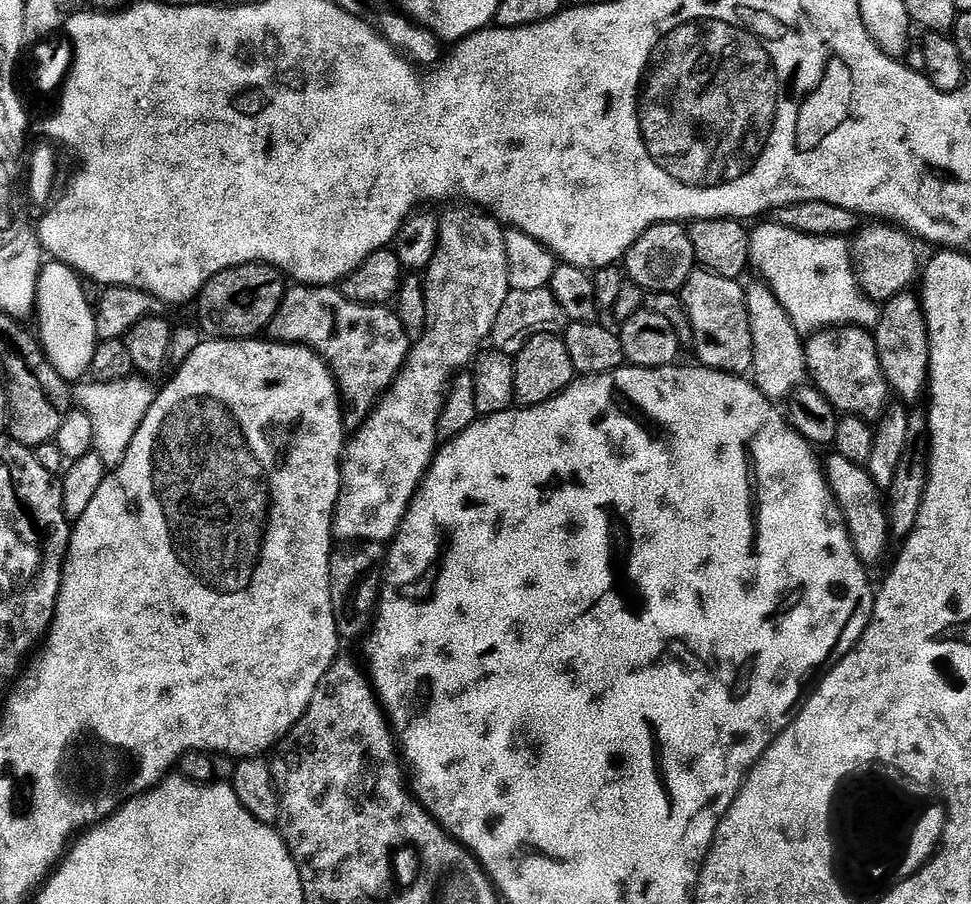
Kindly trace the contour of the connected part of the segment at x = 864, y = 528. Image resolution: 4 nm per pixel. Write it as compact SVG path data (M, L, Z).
M835 454L829 456L829 460L826 460L828 484L832 487L836 505L839 506L840 513L844 515L844 522L848 525L848 533L852 536L854 550L864 565L880 564L888 552L888 543L894 540L885 497L881 489L877 488L876 483L872 481L872 475L868 473L867 467Z

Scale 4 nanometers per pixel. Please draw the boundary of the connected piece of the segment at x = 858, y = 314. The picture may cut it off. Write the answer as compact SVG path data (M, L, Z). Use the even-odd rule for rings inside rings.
M775 222L760 224L750 232L752 241L753 269L760 271L759 279L768 285L769 290L782 302L786 314L801 330L819 330L842 324L854 324L865 330L875 329L880 320L881 309L863 295L854 273L854 258L848 254L849 241L843 236L811 236L802 234Z

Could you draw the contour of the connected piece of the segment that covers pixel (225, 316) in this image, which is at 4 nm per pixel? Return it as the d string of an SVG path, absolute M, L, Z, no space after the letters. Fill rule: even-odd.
M239 264L237 268L228 268L210 278L194 301L196 316L200 319L199 331L214 340L259 337L278 312L285 291L285 277L271 264Z

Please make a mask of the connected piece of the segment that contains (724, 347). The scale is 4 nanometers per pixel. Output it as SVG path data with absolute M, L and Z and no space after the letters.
M697 270L690 274L682 289L688 324L696 339L696 356L705 368L744 376L752 371L754 346L750 334L750 318L746 310L744 288L740 280L722 278L713 272Z

